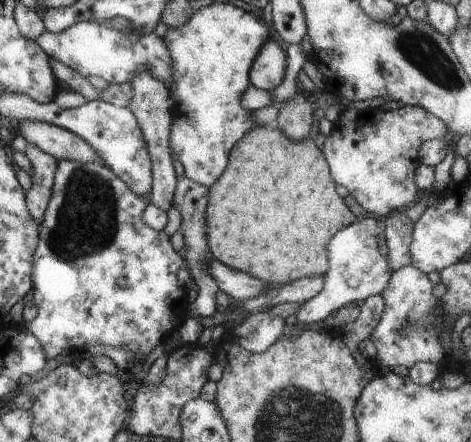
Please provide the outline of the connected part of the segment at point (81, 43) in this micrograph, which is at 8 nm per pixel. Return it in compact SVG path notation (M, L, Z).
M80 21L57 33L44 29L33 41L48 56L69 66L82 77L100 76L107 84L126 83L138 71L147 69L167 88L169 98L173 100L172 92L175 84L171 75L169 52L164 41L158 35L156 36L154 31L142 34L136 34L134 30L120 32L120 30L101 28L87 21Z

